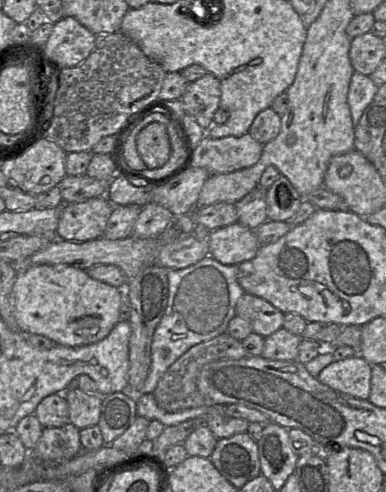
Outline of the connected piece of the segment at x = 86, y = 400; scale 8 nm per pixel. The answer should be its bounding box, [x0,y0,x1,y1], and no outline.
[63,388,102,430]

